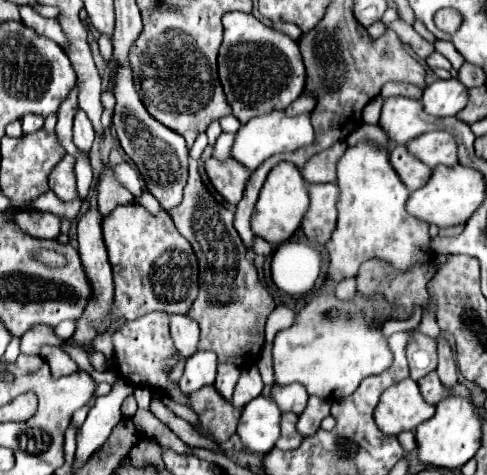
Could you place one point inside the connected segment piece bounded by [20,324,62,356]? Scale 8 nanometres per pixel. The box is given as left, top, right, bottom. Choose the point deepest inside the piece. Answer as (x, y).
(37, 336)

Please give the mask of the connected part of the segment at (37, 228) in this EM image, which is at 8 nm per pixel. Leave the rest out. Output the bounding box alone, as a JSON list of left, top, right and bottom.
[14,210,62,238]

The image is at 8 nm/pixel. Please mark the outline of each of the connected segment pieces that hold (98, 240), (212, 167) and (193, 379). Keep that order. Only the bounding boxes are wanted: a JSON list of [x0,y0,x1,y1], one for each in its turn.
[[72,208,114,348],[204,156,252,204],[180,350,218,392]]

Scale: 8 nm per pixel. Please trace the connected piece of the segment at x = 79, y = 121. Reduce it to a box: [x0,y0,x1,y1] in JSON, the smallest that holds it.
[74,110,94,152]

